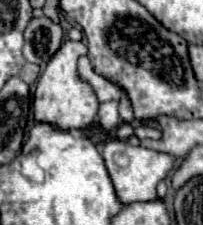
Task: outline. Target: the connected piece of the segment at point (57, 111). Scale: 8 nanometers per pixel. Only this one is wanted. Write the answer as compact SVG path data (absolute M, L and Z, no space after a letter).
M64 39L60 49L54 53L54 57L48 61L46 69L38 77L36 93L34 93L34 117L36 121L56 125L58 129L82 129L88 127L96 113L98 113L98 99L88 81L84 81L78 73L76 61L88 53L88 47L82 41Z

